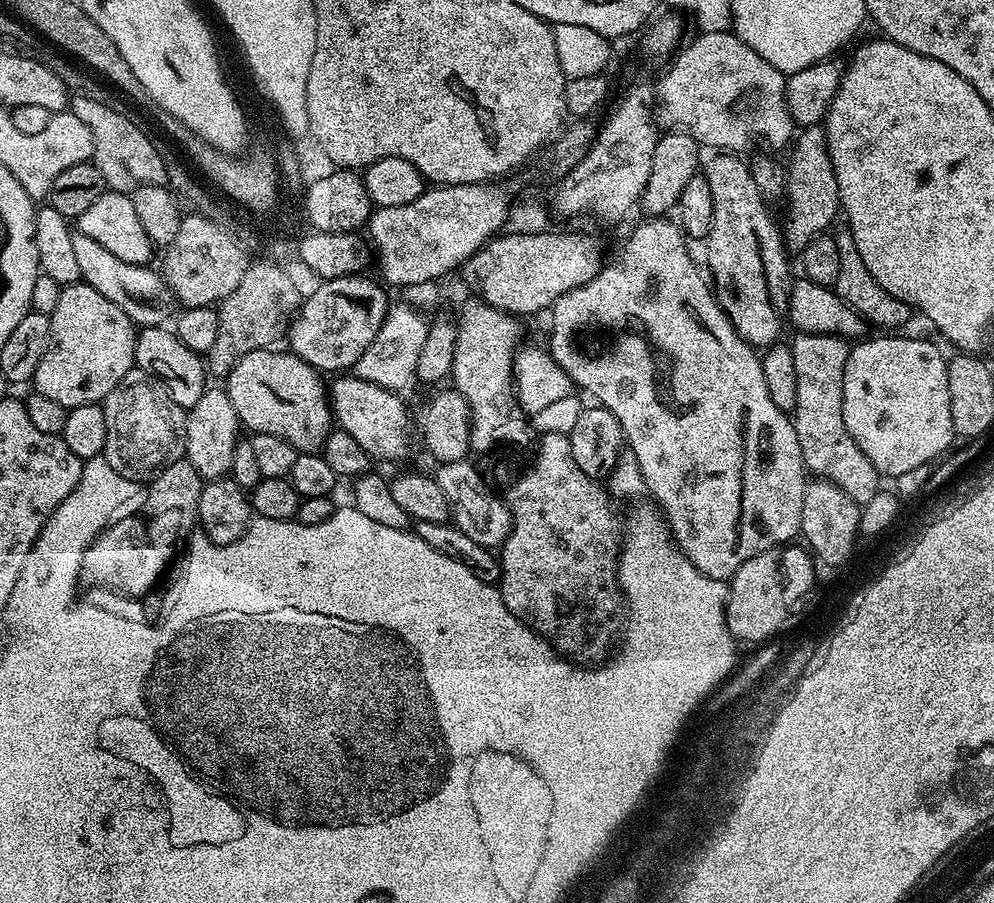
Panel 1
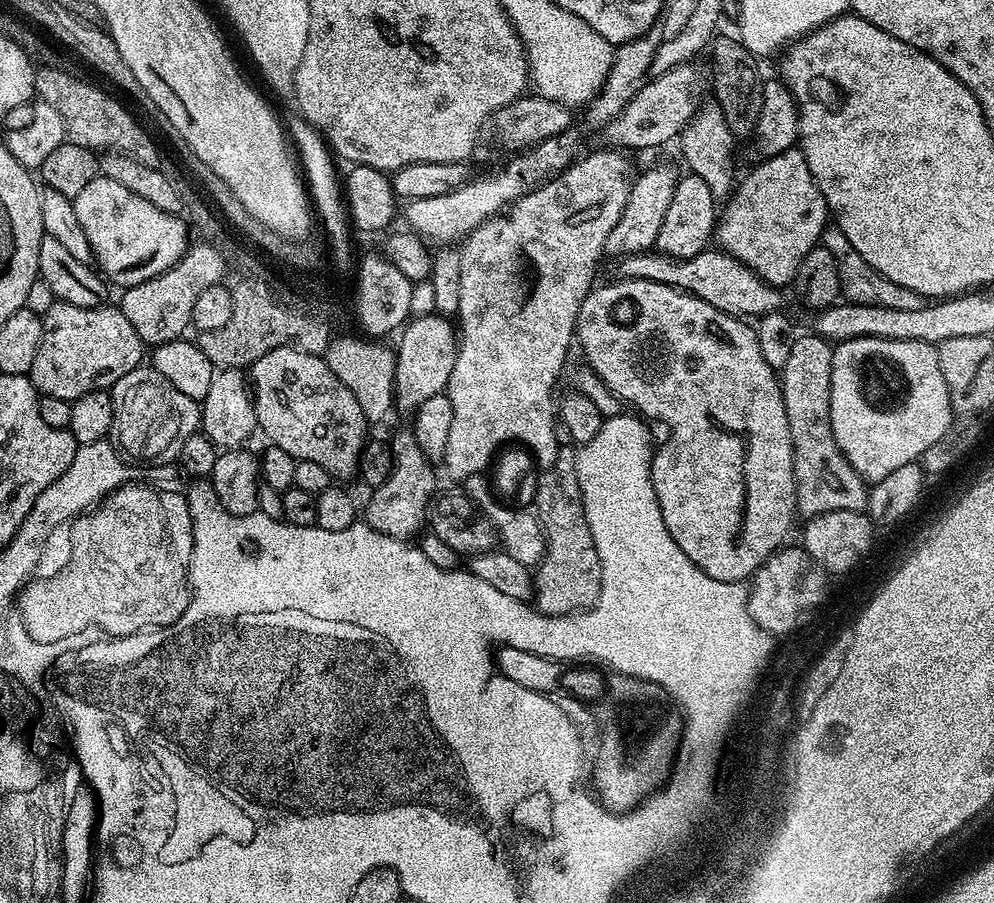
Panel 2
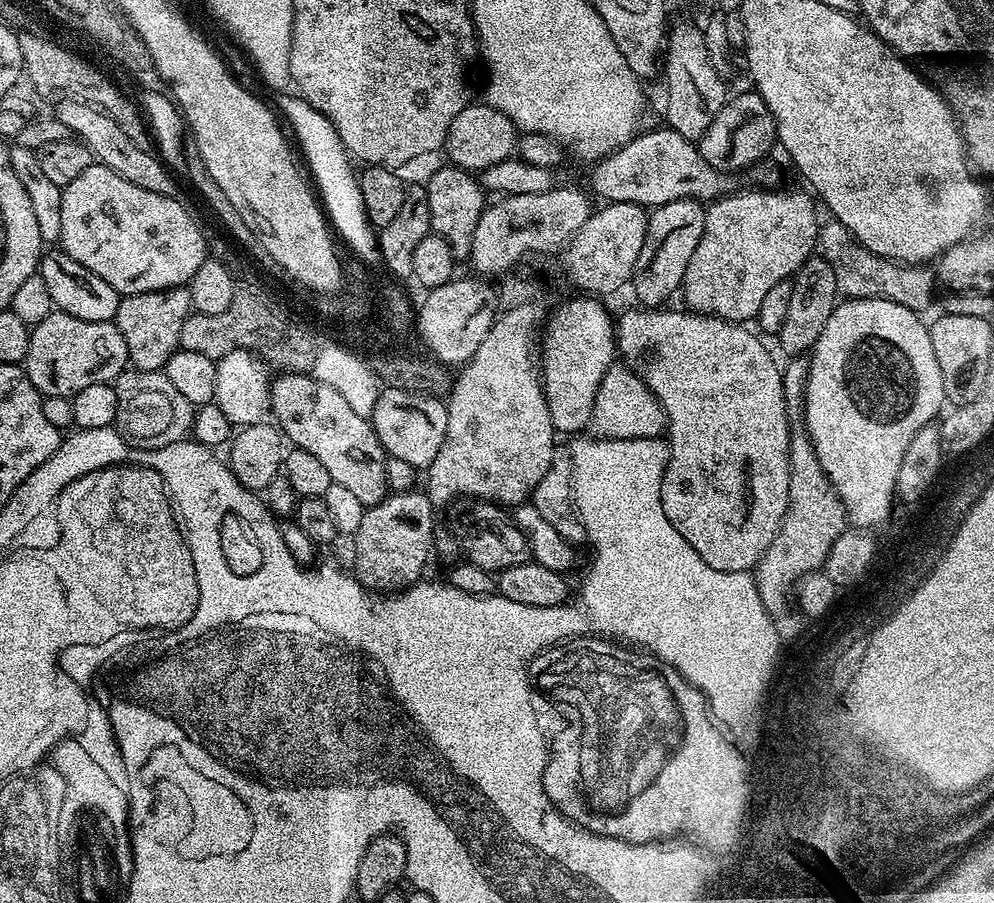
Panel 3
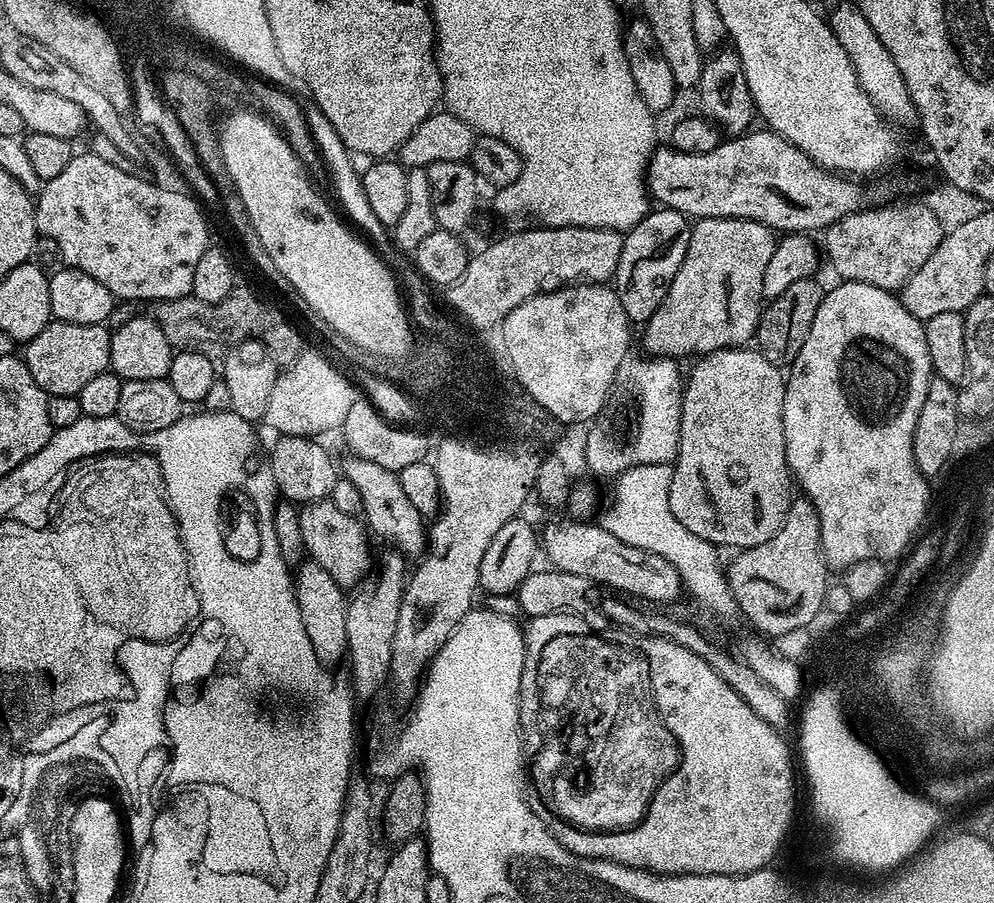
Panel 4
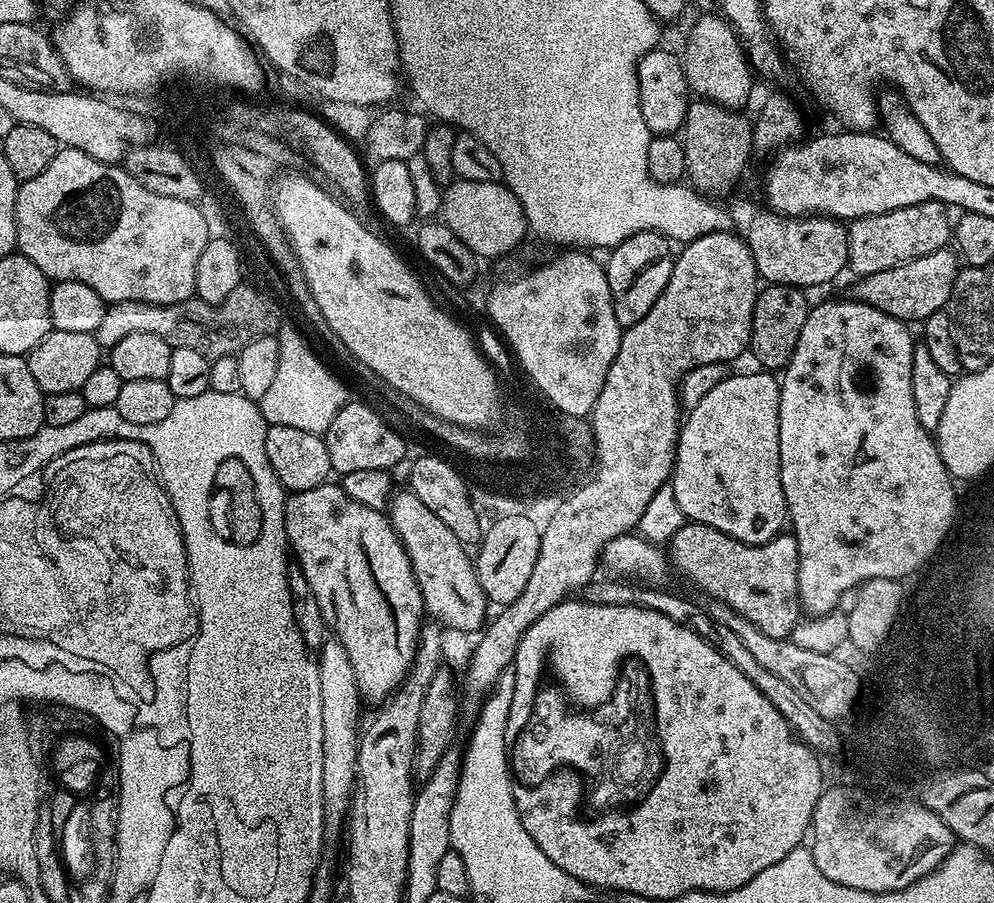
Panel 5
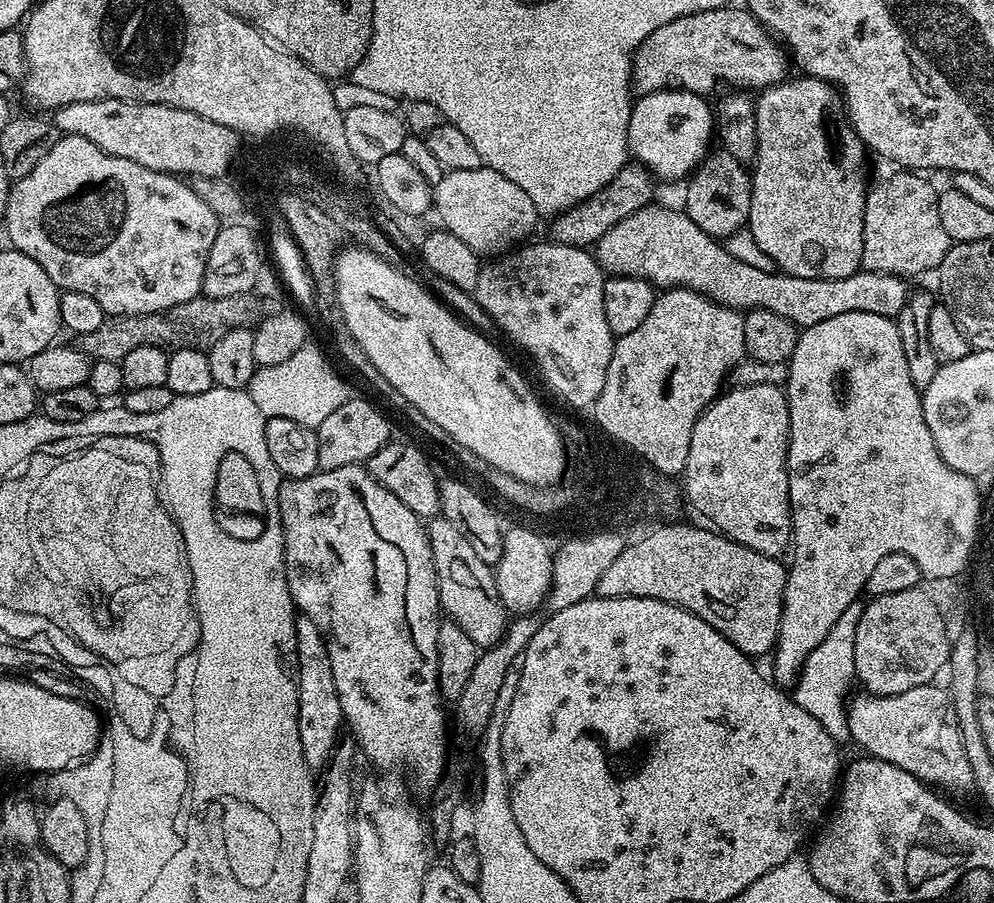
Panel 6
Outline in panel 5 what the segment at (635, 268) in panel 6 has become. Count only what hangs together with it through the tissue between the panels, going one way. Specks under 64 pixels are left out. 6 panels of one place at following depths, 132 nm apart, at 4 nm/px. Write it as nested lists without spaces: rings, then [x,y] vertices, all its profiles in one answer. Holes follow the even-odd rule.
[[[945,246],[922,258],[890,266],[890,270],[878,270],[878,274],[859,277],[850,296],[851,299],[861,300],[863,304],[874,306],[899,320],[923,322],[926,318],[930,318],[930,314],[941,311],[951,301],[957,271],[957,253],[951,247]]]

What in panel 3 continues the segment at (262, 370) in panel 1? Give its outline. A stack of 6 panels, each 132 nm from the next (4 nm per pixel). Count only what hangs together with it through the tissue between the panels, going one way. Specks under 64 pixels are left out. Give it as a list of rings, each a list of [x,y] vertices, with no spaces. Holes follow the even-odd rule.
[[[285,372],[277,377],[272,380],[270,416],[286,437],[287,443],[314,454],[314,458],[318,458],[318,462],[322,462],[322,466],[326,466],[332,483],[347,486],[364,503],[365,508],[373,508],[378,502],[382,502],[390,492],[384,469],[386,453],[378,442],[369,417],[350,410],[346,398],[342,398],[340,393],[330,386],[320,384],[311,374]]]

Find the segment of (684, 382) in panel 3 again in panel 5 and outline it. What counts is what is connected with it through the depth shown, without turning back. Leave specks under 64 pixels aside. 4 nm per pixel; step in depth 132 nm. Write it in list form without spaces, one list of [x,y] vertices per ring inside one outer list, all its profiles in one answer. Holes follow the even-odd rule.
[[[755,370],[756,372],[744,372],[741,376],[730,374],[698,406],[694,406],[683,417],[680,425],[680,436],[676,440],[676,462],[672,465],[670,483],[674,490],[674,498],[678,498],[678,506],[682,514],[689,520],[706,526],[714,526],[714,530],[722,530],[722,534],[730,534],[735,540],[741,540],[744,544],[767,544],[775,536],[781,535],[783,526],[788,520],[788,503],[782,490],[782,478],[780,477],[780,380],[771,371]]]

